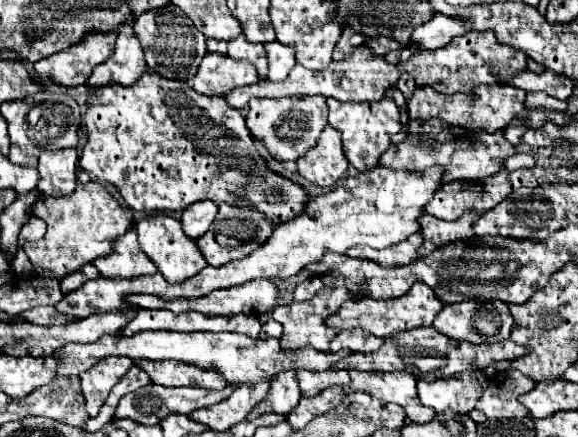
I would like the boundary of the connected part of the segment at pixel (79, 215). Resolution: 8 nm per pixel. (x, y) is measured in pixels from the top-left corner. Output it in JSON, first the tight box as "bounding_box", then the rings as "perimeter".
{"bounding_box":[23,182,133,278],"perimeter":[[[97,182],[77,184],[73,194],[61,198],[39,194],[33,208],[29,208],[29,216],[45,220],[47,234],[37,242],[25,242],[23,250],[35,266],[37,274],[51,278],[63,278],[83,268],[83,264],[93,262],[99,256],[107,256],[115,238],[125,234],[133,224],[133,210],[115,200],[105,190],[105,186]]]}

